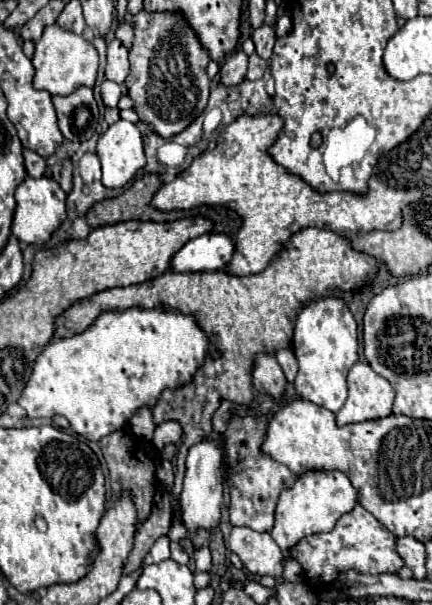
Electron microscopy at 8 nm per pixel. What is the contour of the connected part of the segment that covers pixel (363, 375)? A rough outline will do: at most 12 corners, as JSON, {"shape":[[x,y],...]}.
{"shape":[[367,362],[347,374],[337,424],[391,414],[395,390]]}

